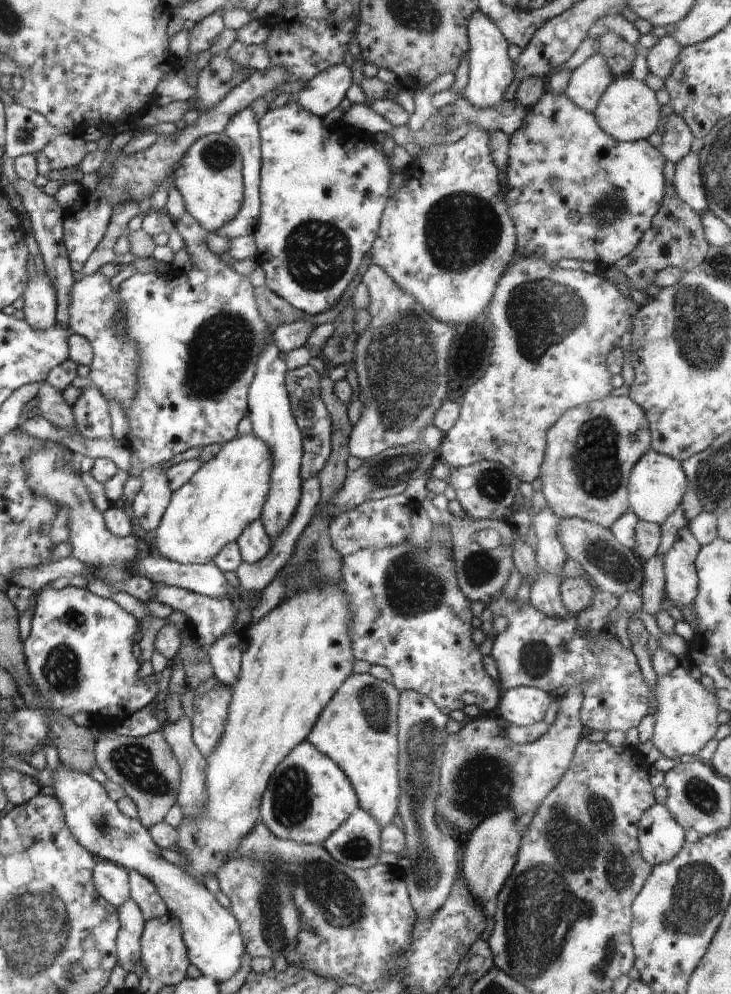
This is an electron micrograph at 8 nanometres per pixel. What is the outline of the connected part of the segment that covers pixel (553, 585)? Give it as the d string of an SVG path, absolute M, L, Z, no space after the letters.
M540 572L538 580L530 586L530 600L532 606L541 610L546 616L554 618L566 618L569 611L562 604L560 594L561 578L556 574L544 574Z

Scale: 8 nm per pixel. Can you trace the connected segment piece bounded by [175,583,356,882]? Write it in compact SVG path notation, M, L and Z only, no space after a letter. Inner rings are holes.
M322 584L320 588L306 588L306 590L298 590L296 594L288 596L282 599L278 606L274 607L270 612L264 614L259 621L250 623L246 628L242 628L236 633L240 637L241 642L241 667L240 674L238 674L238 680L236 684L231 688L232 702L228 705L228 720L226 721L226 728L224 728L224 734L220 738L220 742L216 744L214 752L208 756L206 761L206 792L208 796L206 804L204 804L204 812L196 818L196 820L183 820L178 830L178 842L176 842L175 850L184 858L184 866L181 867L188 876L192 876L194 880L202 881L204 876L215 876L218 868L228 861L228 856L242 844L242 840L252 832L254 826L256 826L260 816L260 800L266 787L268 786L268 780L274 772L274 768L292 752L294 746L298 746L301 742L304 742L308 738L310 731L318 716L334 693L342 686L342 683L353 673L353 664L356 661L354 652L352 652L352 640L350 640L350 618L352 618L352 612L350 612L350 600L346 598L346 590L344 590L343 584Z

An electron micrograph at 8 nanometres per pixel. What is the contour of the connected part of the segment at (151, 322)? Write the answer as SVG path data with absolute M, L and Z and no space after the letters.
M184 212L180 220L174 221L174 226L191 257L191 270L172 280L166 280L163 274L158 273L136 273L120 285L121 296L126 304L126 334L140 346L142 356L142 364L138 368L138 372L142 372L141 391L134 404L123 410L130 430L125 443L134 450L130 458L130 473L142 480L142 488L133 498L129 513L135 515L138 524L151 534L158 528L173 493L162 465L176 454L188 450L196 452L205 446L224 444L236 438L238 422L247 416L249 410L248 390L256 374L258 356L262 354L266 340L272 333L258 314L254 286L248 275L236 272L206 246L208 232L190 213Z

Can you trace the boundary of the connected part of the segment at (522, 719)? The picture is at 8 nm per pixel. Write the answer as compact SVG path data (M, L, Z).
M536 687L511 688L502 691L494 714L504 724L530 726L543 720L551 700Z

